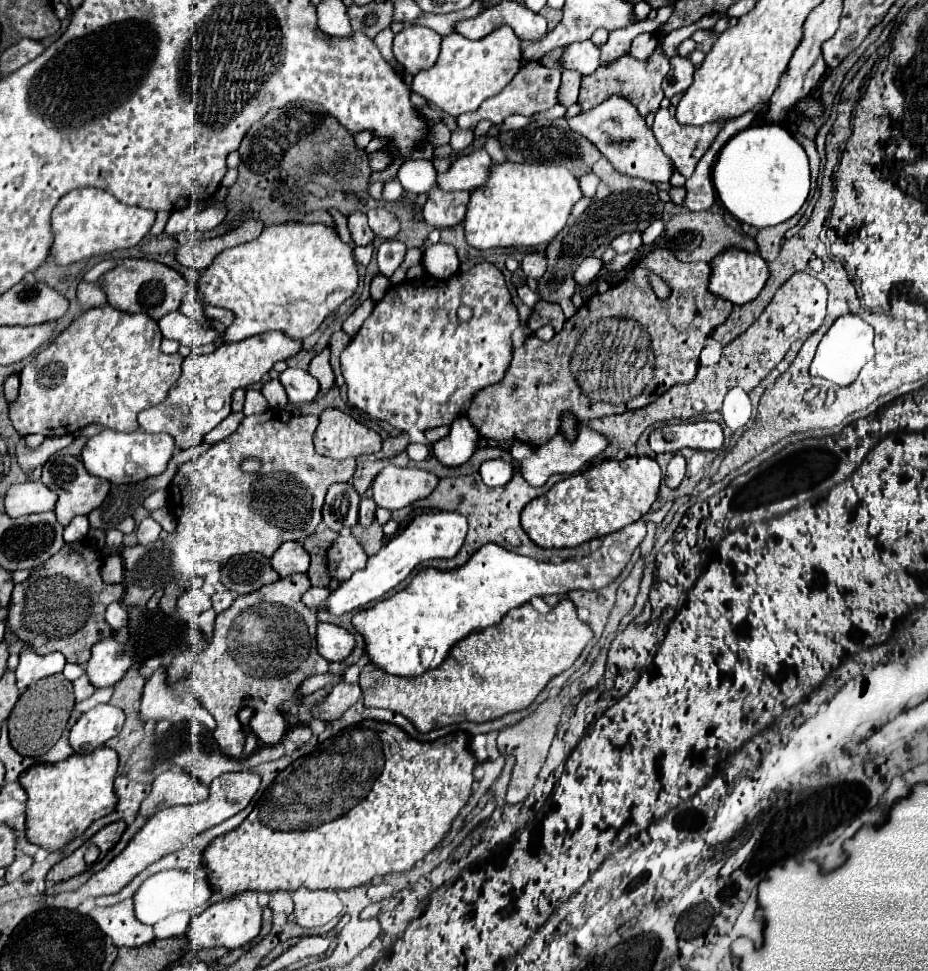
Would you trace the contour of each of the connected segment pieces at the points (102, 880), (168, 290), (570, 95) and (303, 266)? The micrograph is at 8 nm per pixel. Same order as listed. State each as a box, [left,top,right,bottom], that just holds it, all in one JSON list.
[[52,772,260,910],[100,258,190,320],[558,70,580,106],[196,224,358,342]]

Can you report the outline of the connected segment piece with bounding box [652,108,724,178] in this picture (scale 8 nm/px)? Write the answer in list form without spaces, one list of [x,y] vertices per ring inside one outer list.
[[[659,108],[654,116],[652,132],[666,156],[670,156],[676,168],[688,178],[722,126],[724,122],[706,126],[680,126],[676,118],[670,116],[668,109]]]

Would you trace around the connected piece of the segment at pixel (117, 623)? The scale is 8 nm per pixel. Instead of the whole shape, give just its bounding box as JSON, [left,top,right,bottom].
[106,602,128,630]

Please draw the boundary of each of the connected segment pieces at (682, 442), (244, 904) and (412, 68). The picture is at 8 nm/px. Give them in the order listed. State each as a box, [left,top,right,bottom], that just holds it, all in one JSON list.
[[650,422,724,454],[188,890,262,950],[394,26,442,74]]

